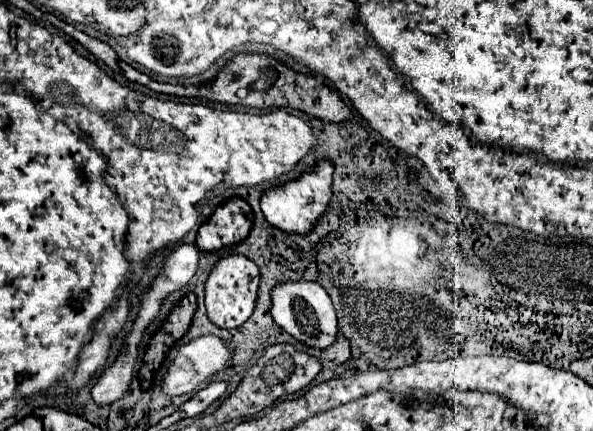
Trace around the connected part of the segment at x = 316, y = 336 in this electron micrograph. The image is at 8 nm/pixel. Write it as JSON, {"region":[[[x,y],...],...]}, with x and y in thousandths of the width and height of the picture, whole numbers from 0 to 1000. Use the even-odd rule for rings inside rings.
{"region":[[[496,654],[496,659],[469,659],[459,677],[459,738],[479,761],[492,784],[523,807],[553,807],[567,794],[570,780],[570,742],[550,673],[533,654]]]}

